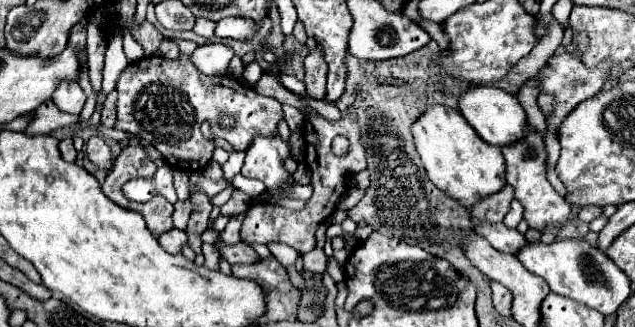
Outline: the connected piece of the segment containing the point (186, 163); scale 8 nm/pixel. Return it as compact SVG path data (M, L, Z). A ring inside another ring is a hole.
M179 54L177 60L163 56L147 56L129 64L117 80L117 130L127 130L149 140L167 160L169 166L189 172L205 168L213 156L213 144L203 138L199 126L209 122L215 136L231 142L235 150L245 150L251 138L259 134L277 134L277 122L283 118L281 104L257 94L253 88L235 84L227 76L209 78L193 68L191 56ZM239 86L239 88L235 88ZM221 116L235 118L233 128L219 126Z

